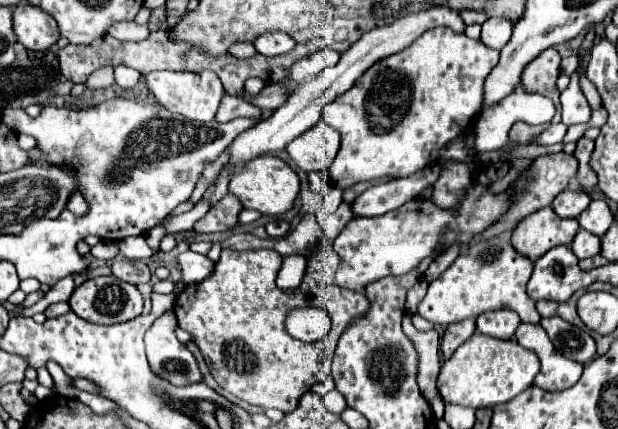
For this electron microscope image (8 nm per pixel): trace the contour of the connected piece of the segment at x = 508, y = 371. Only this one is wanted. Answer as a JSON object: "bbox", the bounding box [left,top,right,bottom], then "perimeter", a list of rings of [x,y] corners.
{"bbox":[437,333,539,409],"perimeter":[[[475,333],[465,345],[461,345],[451,359],[441,367],[437,387],[445,401],[465,405],[471,409],[495,407],[505,401],[511,401],[515,395],[533,385],[535,375],[539,373],[539,359],[533,351],[521,347],[515,339],[503,341]]]}

